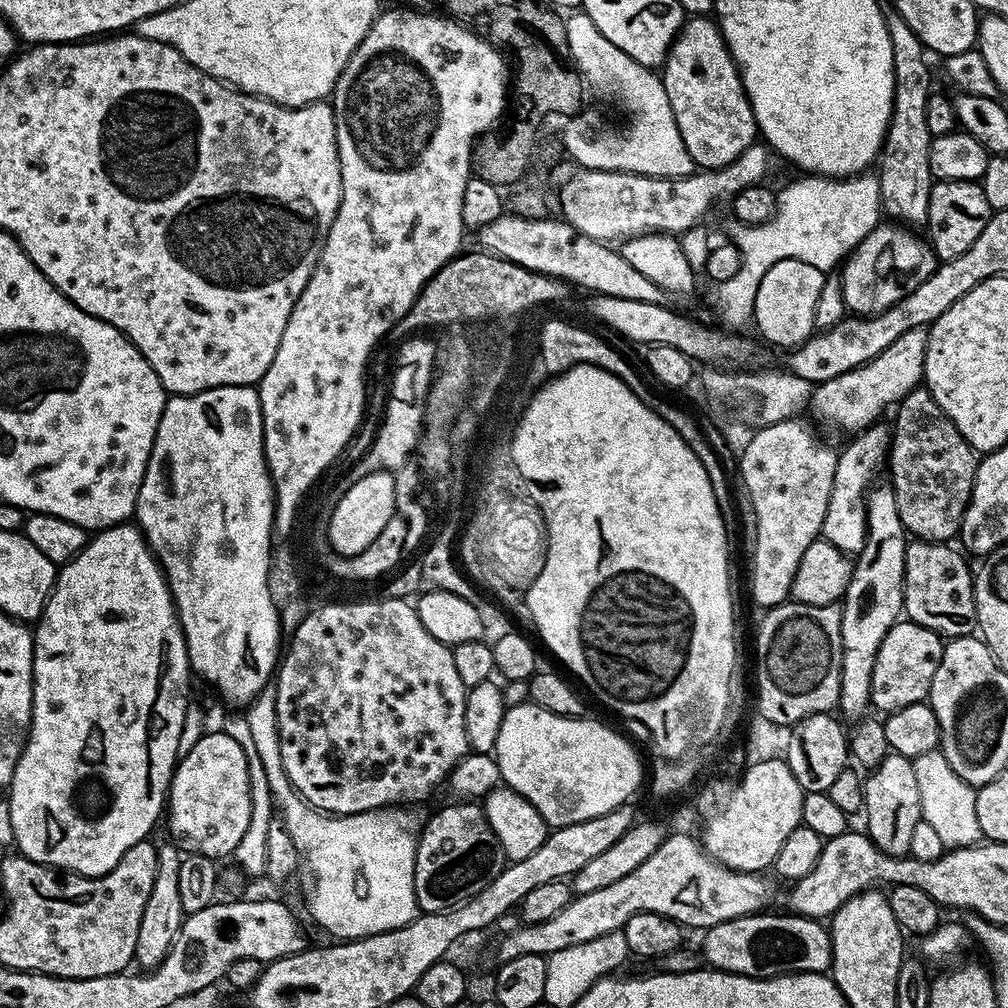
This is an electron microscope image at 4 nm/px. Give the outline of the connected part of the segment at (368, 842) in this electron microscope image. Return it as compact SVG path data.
M266 687L247 705L246 717L258 755L262 758L275 811L279 819L283 820L290 838L294 840L294 846L302 853L303 863L308 863L308 868L312 871L312 893L308 896L308 908L312 911L313 918L332 935L329 937L339 938L341 941L360 940L363 936L389 932L410 923L418 915L414 894L414 862L418 836L415 831L412 833L411 818L404 812L396 812L400 810L392 806L349 816L333 816L313 808L296 793L282 766L280 739L276 733L278 718L275 687Z

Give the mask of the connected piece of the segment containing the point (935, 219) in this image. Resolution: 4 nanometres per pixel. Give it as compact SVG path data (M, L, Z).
M975 180L935 181L930 190L926 236L937 261L953 260L958 258L958 254L970 250L970 246L974 246L974 242L988 225L993 211L990 202L986 202L983 183Z

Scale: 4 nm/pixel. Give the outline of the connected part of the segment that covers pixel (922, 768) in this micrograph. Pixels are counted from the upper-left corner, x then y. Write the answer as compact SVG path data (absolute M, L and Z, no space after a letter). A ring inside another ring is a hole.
M943 751L927 752L912 760L914 778L918 778L920 795L920 815L925 825L932 827L932 832L945 845L945 849L970 848L981 843L982 837L978 826L976 809L976 788L967 784L946 762Z

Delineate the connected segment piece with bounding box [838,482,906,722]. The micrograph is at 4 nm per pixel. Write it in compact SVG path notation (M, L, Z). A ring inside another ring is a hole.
M884 482L884 484L877 483L868 490L868 533L864 539L864 548L855 557L852 565L852 577L848 583L848 589L844 591L842 597L842 607L840 610L840 617L842 618L842 674L840 675L840 702L838 705L839 711L844 711L849 716L849 721L855 722L869 711L872 703L872 695L870 694L870 678L872 677L872 670L874 666L874 658L876 657L878 646L882 642L882 638L886 636L892 625L901 619L902 609L904 606L904 550L906 547L906 533L902 526L902 518L898 518L898 502L894 498L894 490L891 483Z

